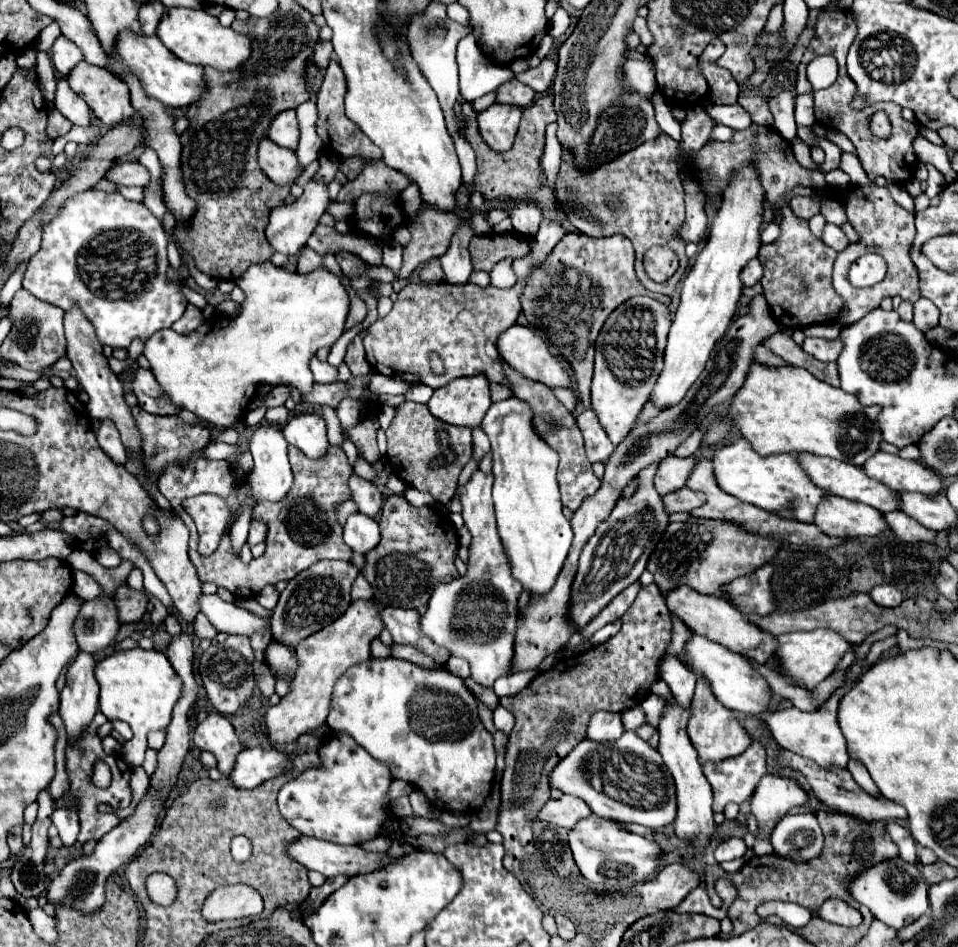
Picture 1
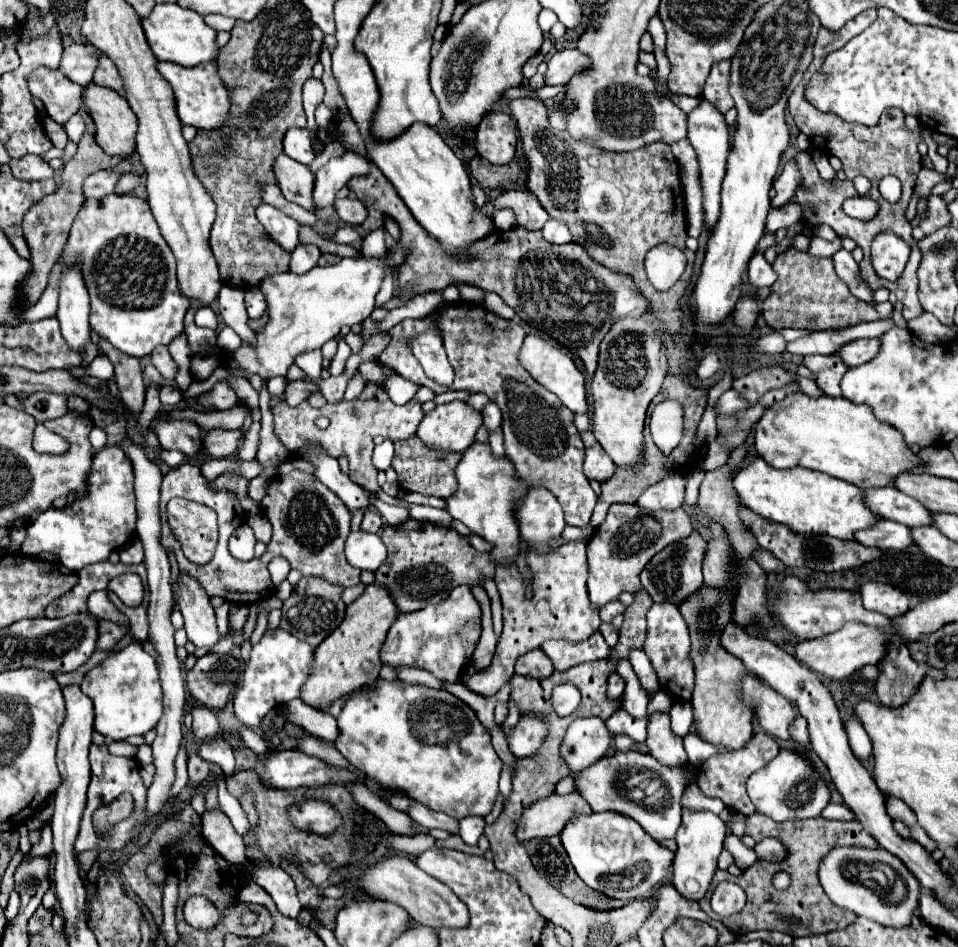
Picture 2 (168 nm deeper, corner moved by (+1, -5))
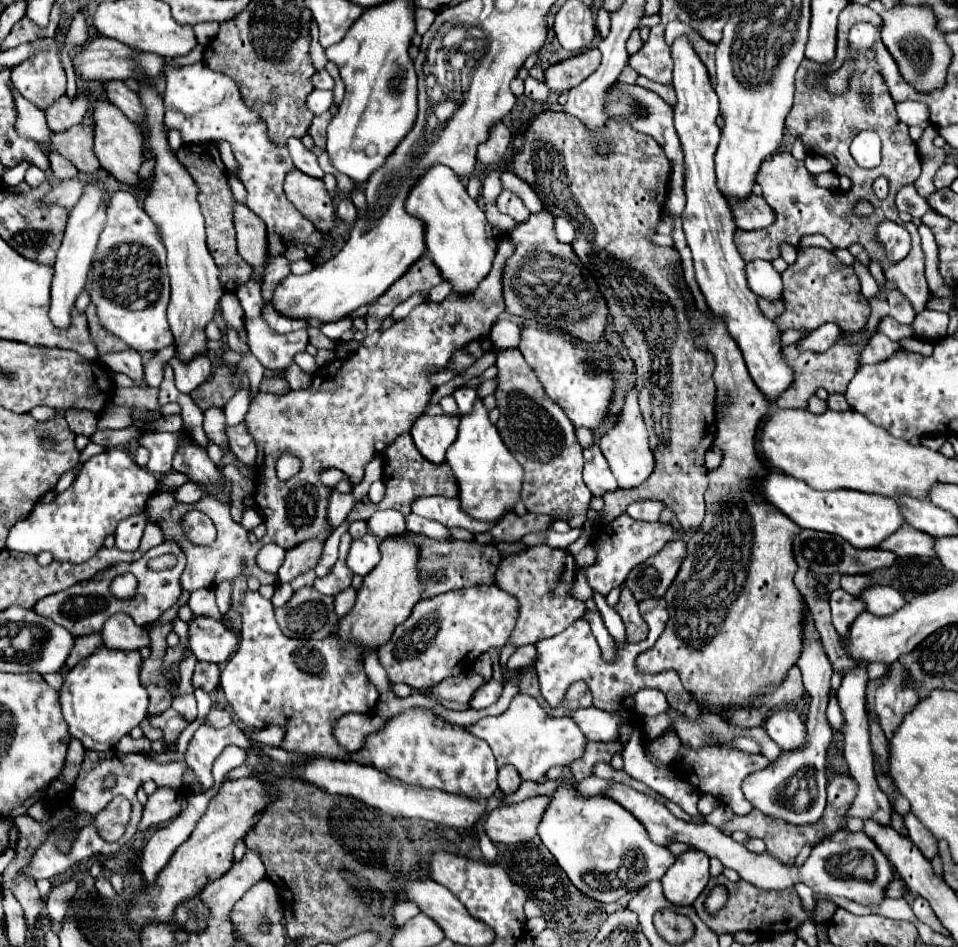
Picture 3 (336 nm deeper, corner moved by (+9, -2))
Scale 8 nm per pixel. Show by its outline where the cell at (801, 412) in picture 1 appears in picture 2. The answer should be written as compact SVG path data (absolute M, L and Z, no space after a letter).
M796 392L796 396L786 396L780 404L774 404L764 412L760 422L756 424L756 434L754 434L754 446L756 452L774 468L806 468L806 470L816 470L824 472L828 476L840 478L844 482L856 484L858 488L884 488L892 486L894 480L904 474L904 472L914 472L918 466L924 462L904 444L904 438L900 432L886 424L880 422L870 406L864 404L852 404L846 398L810 398L802 392Z

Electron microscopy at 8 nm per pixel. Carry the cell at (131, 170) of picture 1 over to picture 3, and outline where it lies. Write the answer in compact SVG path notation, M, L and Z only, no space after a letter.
M78 177L68 179L68 181L60 181L48 193L48 201L58 203L58 205L62 205L66 209L72 209L76 205L76 201L80 201L80 197L84 193L84 185L86 183L82 179L78 179Z

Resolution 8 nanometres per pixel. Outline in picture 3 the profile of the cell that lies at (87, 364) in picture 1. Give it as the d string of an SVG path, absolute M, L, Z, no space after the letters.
M88 183L82 199L76 203L76 207L70 211L70 219L66 225L66 233L64 233L64 241L58 249L56 255L56 263L54 263L54 279L52 279L52 305L50 305L50 319L56 327L60 329L68 329L70 319L72 319L72 309L74 303L78 299L78 295L84 291L84 283L86 283L86 275L90 271L92 265L92 257L94 257L94 249L98 243L98 235L106 223L106 215L104 215L104 187L96 185L96 183Z

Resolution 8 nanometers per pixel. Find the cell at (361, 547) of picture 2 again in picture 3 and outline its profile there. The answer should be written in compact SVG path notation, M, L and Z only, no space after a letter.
M366 533L360 539L354 539L348 551L346 565L356 573L356 575L368 575L374 565L380 561L380 549L378 549L378 539L372 533Z

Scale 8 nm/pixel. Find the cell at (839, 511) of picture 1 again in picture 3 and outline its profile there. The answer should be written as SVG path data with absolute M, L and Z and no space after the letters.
M904 525L904 529L898 529L898 533L892 533L892 537L884 539L884 545L880 549L892 551L898 557L934 557L934 537Z

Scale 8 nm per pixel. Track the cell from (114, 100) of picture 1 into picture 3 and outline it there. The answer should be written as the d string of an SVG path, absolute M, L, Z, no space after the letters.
M94 101L94 155L98 157L102 169L110 171L118 181L128 185L140 185L142 179L138 177L138 169L142 165L144 155L144 137L140 135L140 127L134 121L128 121L124 113L110 101Z

